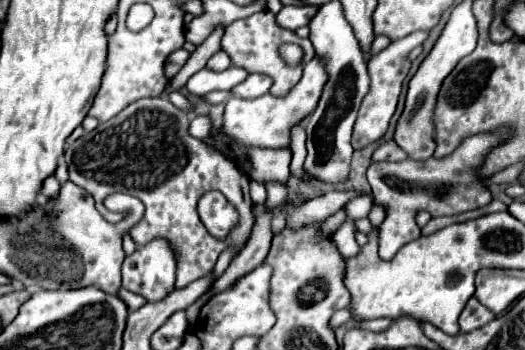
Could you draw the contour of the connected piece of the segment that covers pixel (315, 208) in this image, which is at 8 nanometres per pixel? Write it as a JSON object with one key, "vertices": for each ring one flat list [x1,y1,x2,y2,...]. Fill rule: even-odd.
{"vertices":[[327,192,327,194,319,196,319,198,313,198,313,200,305,202,293,214,289,214,287,224,303,226,305,222,325,220,331,214,335,214,339,208,343,208,349,200,353,200,357,196,363,196,363,192]]}

